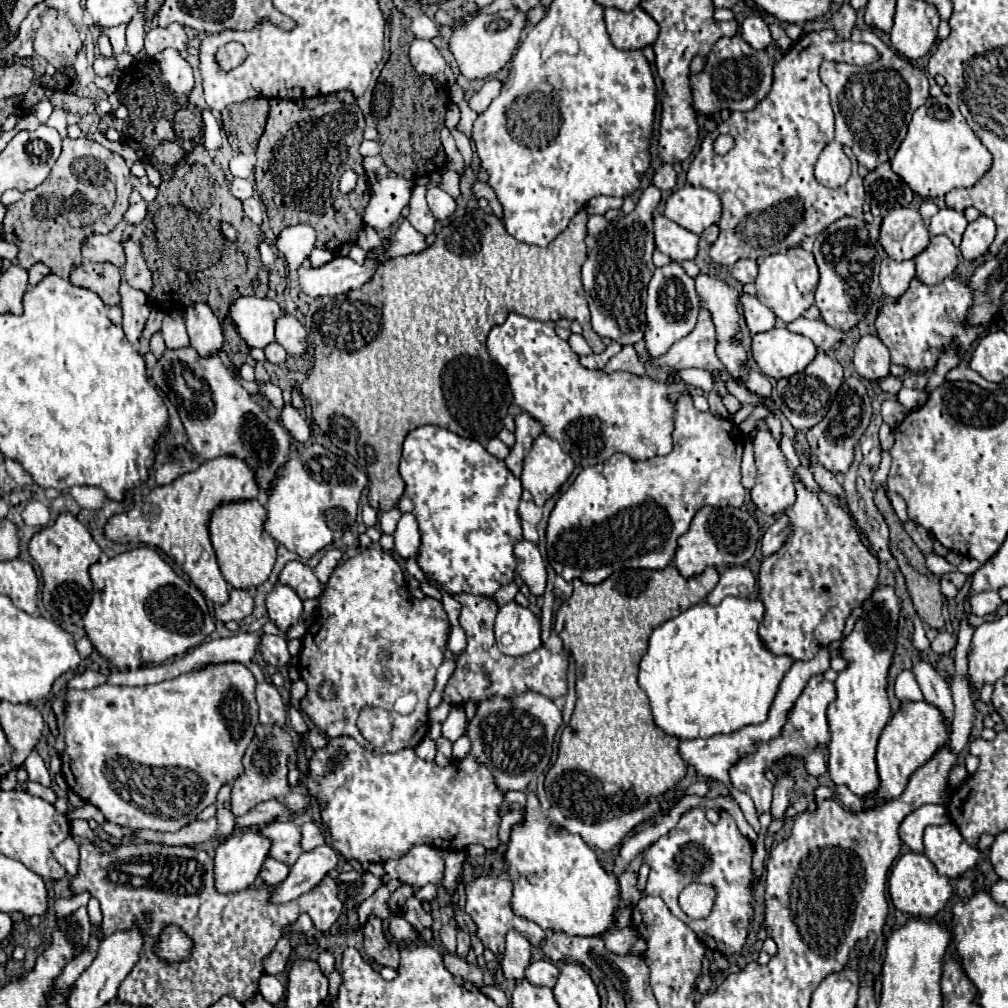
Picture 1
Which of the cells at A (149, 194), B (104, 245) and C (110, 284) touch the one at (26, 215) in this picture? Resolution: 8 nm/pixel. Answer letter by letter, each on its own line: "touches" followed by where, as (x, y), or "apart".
A: touches (130, 183)
B: touches (93, 234)
C: touches (75, 267)

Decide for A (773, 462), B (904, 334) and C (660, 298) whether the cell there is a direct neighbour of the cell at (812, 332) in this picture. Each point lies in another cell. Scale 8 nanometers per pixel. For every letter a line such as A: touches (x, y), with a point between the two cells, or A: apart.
A: apart
B: apart
C: apart

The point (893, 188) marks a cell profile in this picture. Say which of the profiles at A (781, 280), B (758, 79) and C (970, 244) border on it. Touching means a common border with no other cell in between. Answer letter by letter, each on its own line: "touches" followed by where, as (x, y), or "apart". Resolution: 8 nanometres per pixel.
A: apart
B: apart
C: apart

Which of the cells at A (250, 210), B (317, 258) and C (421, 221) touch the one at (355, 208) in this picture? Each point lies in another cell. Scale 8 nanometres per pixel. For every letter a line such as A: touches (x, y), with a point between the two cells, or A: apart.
A: touches (265, 208)
B: touches (326, 249)
C: apart

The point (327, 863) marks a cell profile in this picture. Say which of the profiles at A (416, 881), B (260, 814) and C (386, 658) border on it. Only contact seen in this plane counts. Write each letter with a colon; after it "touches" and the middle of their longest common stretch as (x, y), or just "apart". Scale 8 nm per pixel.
A: apart
B: apart
C: apart

